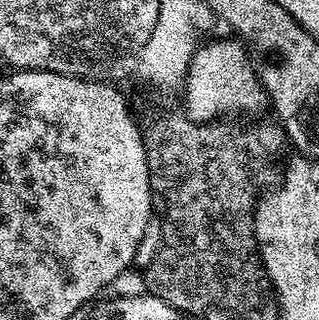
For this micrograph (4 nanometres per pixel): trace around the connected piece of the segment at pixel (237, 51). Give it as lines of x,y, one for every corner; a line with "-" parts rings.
241,39
214,40
197,49
190,57
190,69
186,75
186,98
190,102
192,113
197,119
212,118
214,112
235,112
253,110
262,104
262,92
254,84
252,65
246,61
244,50
247,45

